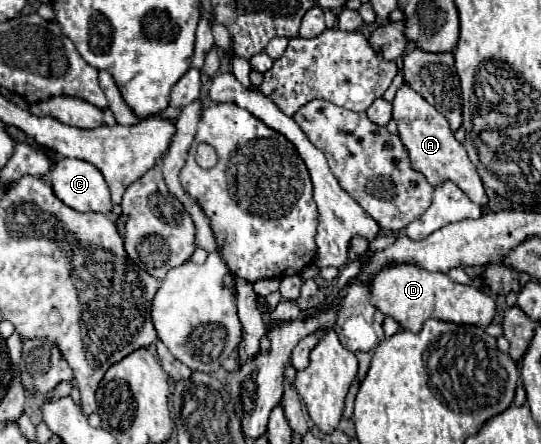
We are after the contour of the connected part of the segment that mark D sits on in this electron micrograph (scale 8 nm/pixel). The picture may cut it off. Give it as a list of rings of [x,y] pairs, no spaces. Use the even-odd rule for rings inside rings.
[[[387,265],[379,269],[371,279],[371,305],[381,313],[397,319],[403,329],[413,333],[421,331],[425,319],[441,319],[449,323],[465,323],[487,327],[495,317],[495,299],[487,295],[483,289],[473,285],[461,285],[449,279],[447,273],[431,273],[417,265]]]

